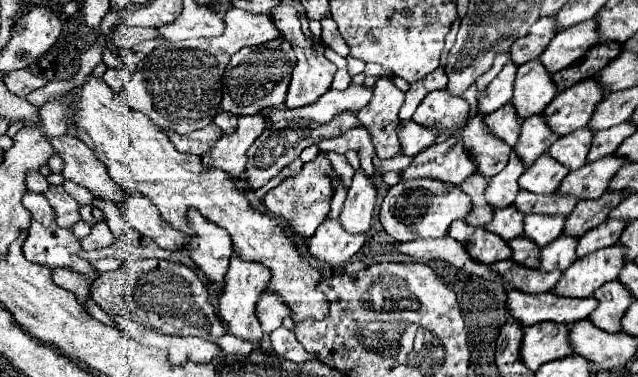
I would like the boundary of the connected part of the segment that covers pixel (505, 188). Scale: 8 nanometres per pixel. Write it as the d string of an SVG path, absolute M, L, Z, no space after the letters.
M515 149L511 151L511 159L507 163L507 167L497 173L495 177L489 179L489 187L487 187L487 203L491 203L497 209L503 209L507 205L511 205L515 201L515 195L519 191L519 183L517 179L523 175L525 165L521 163L519 155L515 153Z

